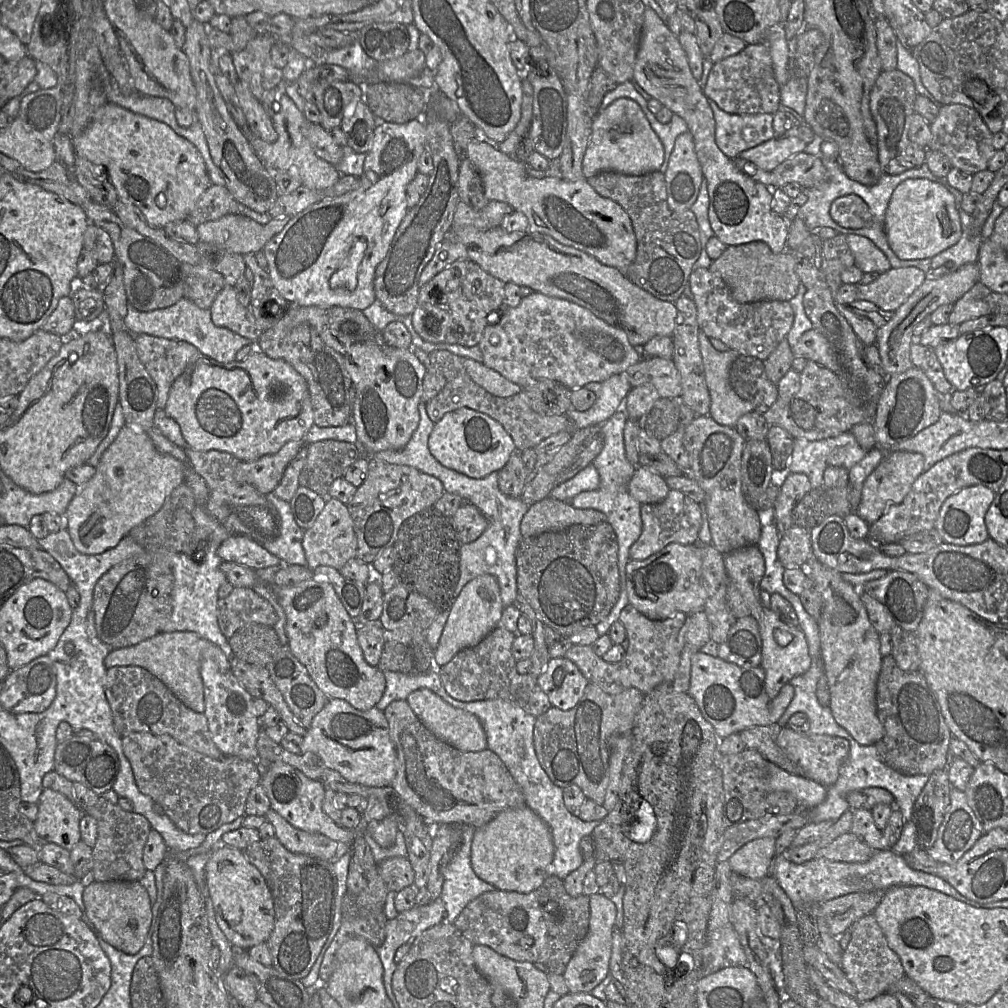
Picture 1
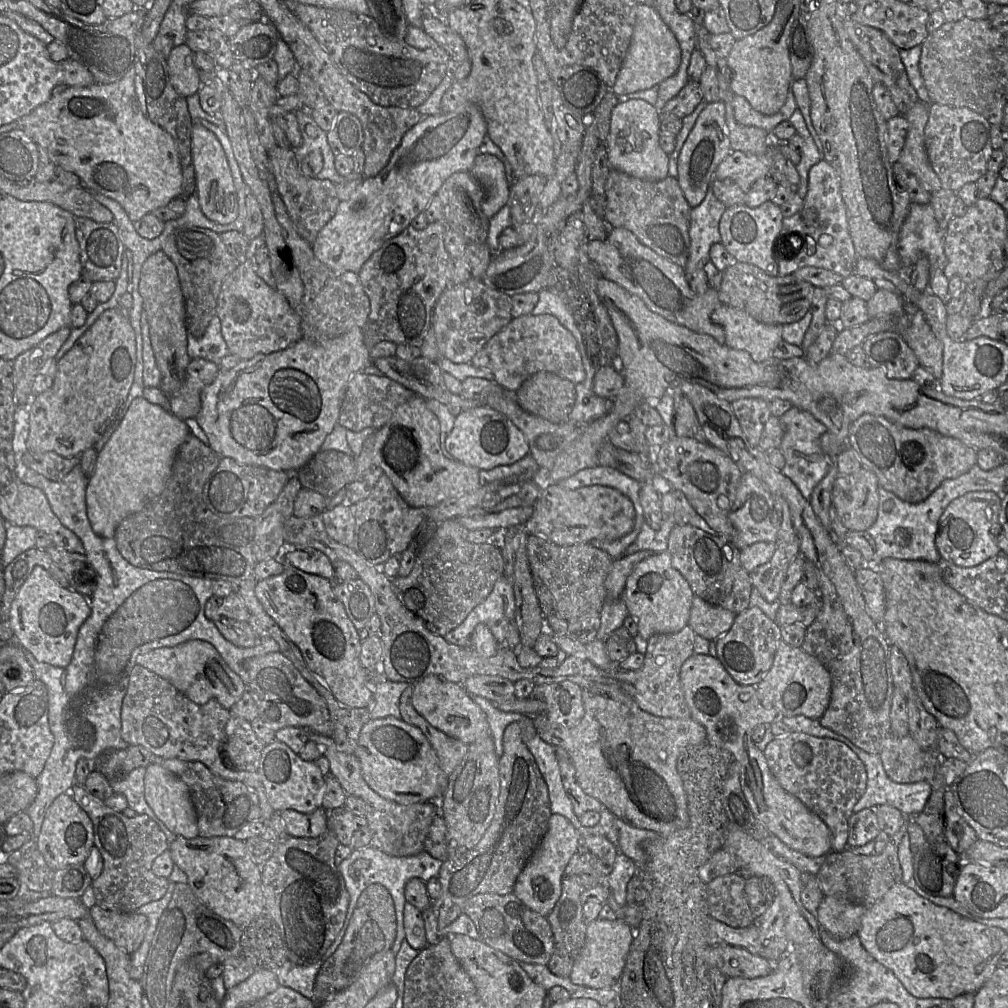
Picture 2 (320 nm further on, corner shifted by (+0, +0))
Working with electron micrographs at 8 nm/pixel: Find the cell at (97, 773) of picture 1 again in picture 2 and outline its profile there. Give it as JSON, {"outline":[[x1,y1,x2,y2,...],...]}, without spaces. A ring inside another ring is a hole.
{"outline":[[129,745,125,749,107,749,95,759,95,770,109,783,121,781,136,768,154,764,154,756,139,745]]}

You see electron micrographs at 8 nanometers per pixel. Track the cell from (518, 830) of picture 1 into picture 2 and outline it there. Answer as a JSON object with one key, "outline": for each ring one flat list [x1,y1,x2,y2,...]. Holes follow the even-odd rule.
{"outline":[[552,814,548,830,517,877,513,894,528,908,547,918,562,892,563,871,569,858,578,851,579,835,562,815]]}

